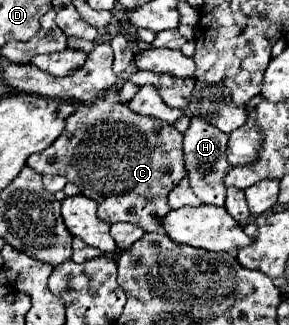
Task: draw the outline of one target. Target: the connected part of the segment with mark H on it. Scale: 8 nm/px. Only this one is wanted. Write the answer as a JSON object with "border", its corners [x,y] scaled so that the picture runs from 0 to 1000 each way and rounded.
{"border":[[[664,357],[657,388],[637,406],[637,492],[644,492],[657,578],[706,628],[775,634],[782,572],[768,572],[768,548],[796,517],[796,505],[782,498],[782,437],[789,437],[789,418],[692,357]]]}

